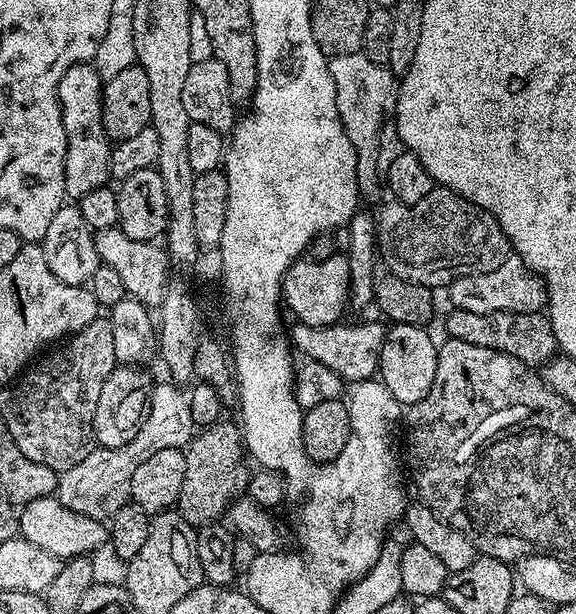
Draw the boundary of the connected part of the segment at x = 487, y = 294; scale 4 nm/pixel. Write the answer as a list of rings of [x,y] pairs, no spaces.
[[[510,257],[498,269],[490,269],[490,273],[478,273],[457,277],[453,283],[447,284],[448,299],[451,306],[466,313],[530,313],[543,312],[548,301],[548,288],[543,279],[531,271],[518,257]]]

